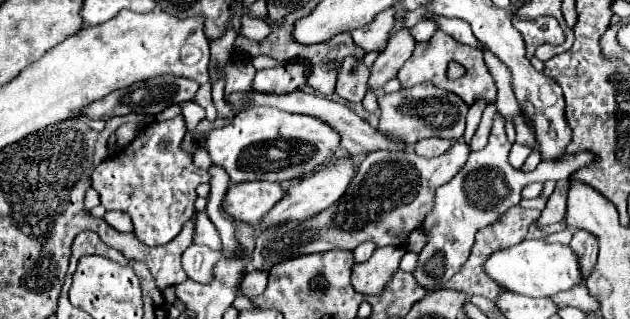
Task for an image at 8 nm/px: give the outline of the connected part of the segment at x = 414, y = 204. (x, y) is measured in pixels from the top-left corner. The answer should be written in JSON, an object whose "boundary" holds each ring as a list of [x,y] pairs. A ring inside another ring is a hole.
{"boundary":[[[475,101],[469,105],[467,113],[467,129],[463,139],[453,141],[451,149],[439,157],[425,159],[417,157],[415,151],[377,151],[367,153],[361,161],[349,189],[343,195],[343,201],[331,205],[309,221],[297,223],[289,221],[281,227],[267,229],[259,233],[255,239],[255,251],[251,255],[251,269],[271,269],[275,263],[281,263],[295,255],[319,253],[331,249],[349,249],[353,251],[359,243],[371,241],[377,247],[383,245],[405,245],[407,237],[413,229],[421,227],[427,213],[433,209],[433,193],[437,187],[451,181],[465,165],[465,157],[469,157],[469,139],[473,137],[481,113],[485,109],[485,101]]]}

